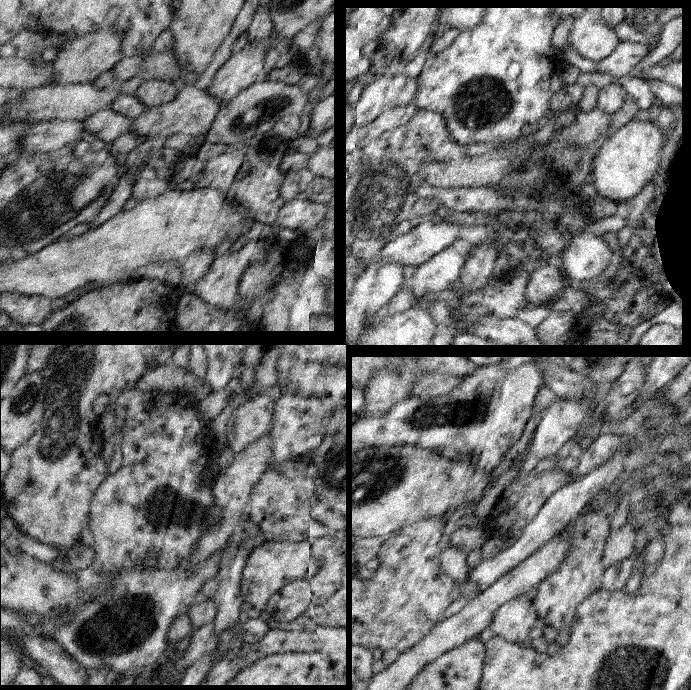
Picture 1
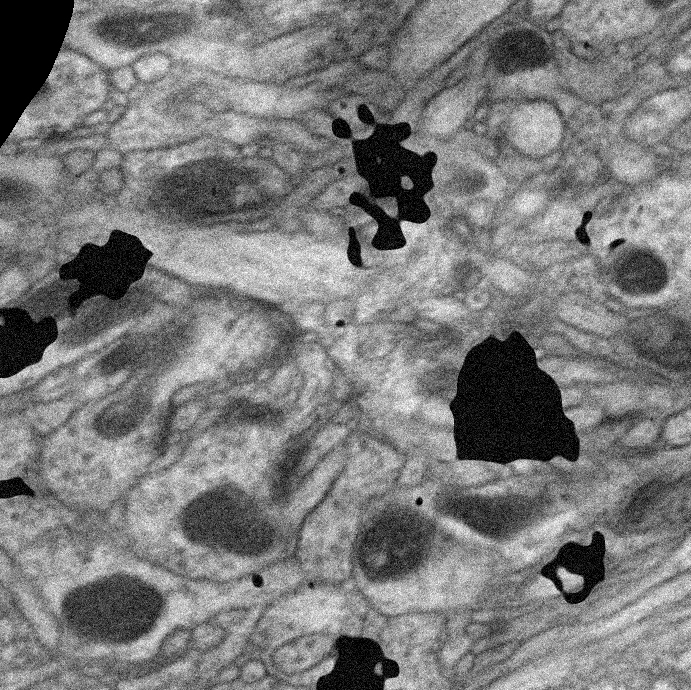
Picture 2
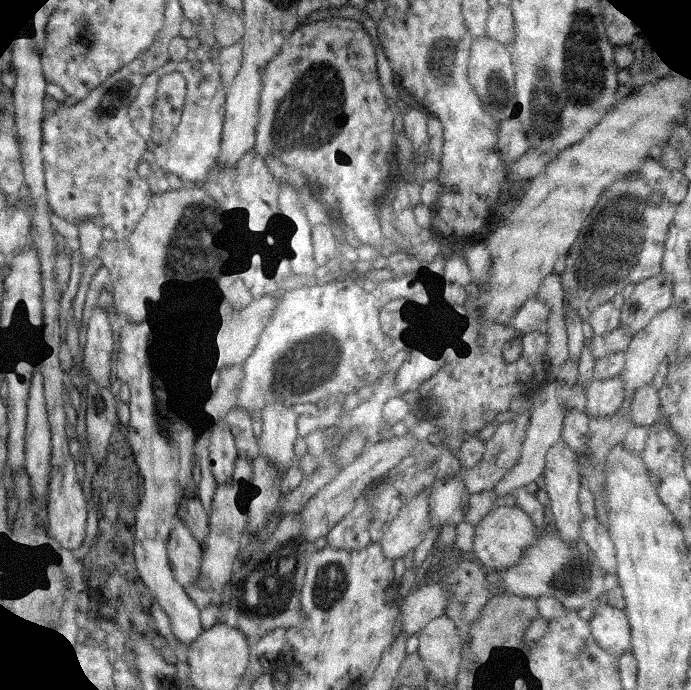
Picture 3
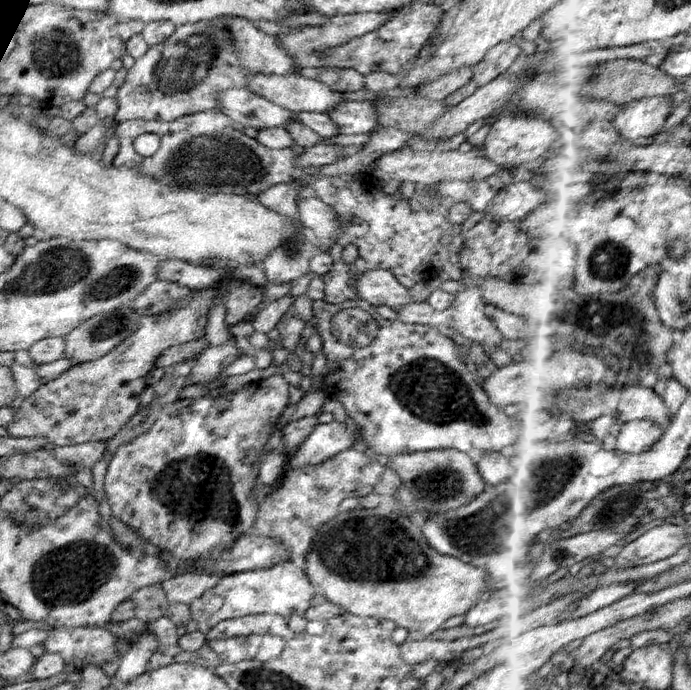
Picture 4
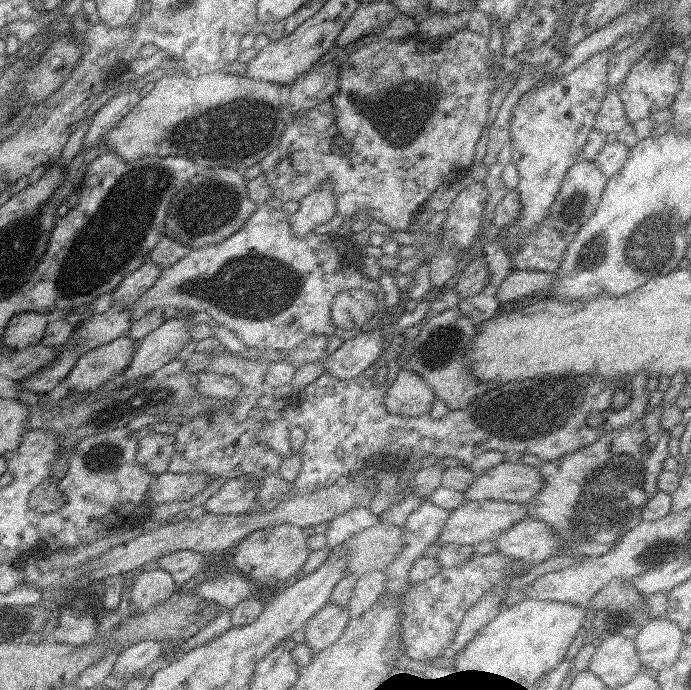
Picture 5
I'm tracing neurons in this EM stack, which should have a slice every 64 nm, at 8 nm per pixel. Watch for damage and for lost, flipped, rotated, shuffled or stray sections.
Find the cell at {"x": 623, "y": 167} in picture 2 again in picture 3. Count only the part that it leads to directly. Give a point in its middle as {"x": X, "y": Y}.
{"x": 418, "y": 607}

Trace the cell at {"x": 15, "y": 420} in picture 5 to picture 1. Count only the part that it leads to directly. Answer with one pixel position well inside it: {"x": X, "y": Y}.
{"x": 619, "y": 169}

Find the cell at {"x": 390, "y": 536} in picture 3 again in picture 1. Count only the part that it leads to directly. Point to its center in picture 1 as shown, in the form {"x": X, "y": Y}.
{"x": 384, "y": 95}

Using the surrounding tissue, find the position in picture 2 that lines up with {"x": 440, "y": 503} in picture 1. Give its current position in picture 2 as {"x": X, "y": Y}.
{"x": 443, "y": 599}

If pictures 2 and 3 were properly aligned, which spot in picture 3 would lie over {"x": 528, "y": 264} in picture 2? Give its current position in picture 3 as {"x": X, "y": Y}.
{"x": 399, "y": 470}

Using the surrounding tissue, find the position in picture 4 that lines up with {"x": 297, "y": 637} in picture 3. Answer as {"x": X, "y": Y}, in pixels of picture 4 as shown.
{"x": 659, "y": 278}

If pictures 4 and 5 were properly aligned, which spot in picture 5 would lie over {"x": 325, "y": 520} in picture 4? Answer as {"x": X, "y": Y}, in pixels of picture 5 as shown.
{"x": 282, "y": 136}

